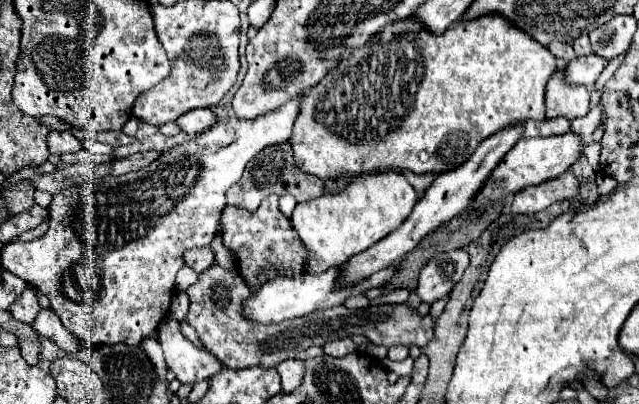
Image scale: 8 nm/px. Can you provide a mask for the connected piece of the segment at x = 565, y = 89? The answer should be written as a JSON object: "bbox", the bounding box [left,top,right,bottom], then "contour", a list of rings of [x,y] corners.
{"bbox":[545,69,589,119],"contour":[[[555,69],[545,87],[547,119],[567,117],[575,119],[589,113],[589,91],[585,85],[571,85],[565,81],[563,69]]]}

